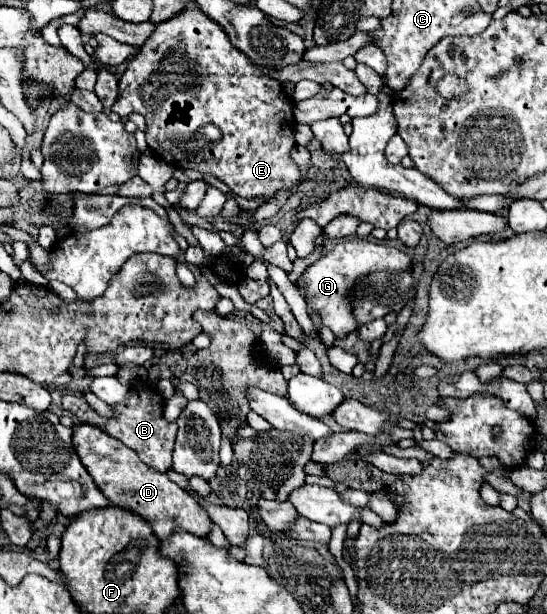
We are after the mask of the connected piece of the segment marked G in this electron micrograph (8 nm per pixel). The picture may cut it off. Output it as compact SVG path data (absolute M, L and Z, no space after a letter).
M350 238L350 240L340 240L332 252L322 256L316 264L308 266L302 278L298 280L298 286L302 288L302 294L308 300L308 304L314 306L314 310L322 318L324 326L328 326L336 334L336 338L344 338L346 334L350 334L350 330L356 328L348 298L352 286L370 272L378 272L378 270L396 272L408 268L410 268L410 256L404 254L402 250L386 244L368 242L362 238Z

